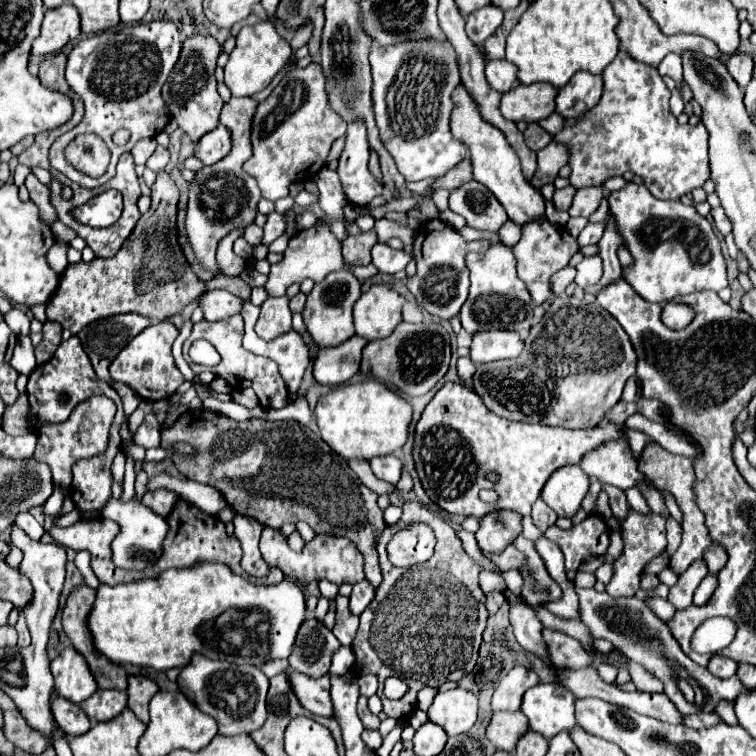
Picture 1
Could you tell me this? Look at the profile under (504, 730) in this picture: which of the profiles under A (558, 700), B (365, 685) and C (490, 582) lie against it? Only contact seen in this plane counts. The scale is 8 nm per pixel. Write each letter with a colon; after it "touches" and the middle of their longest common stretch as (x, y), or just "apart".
A: touches (526, 718)
B: apart
C: apart

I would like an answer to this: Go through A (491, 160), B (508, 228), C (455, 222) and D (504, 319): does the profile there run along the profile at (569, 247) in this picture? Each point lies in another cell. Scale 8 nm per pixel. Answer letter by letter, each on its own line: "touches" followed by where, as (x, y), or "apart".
A: touches (532, 220)
B: touches (519, 237)
C: apart
D: touches (522, 278)

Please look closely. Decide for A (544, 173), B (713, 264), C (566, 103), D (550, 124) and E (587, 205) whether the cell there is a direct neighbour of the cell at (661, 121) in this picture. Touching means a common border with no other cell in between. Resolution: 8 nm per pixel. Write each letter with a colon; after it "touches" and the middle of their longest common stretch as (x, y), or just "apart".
A: touches (564, 147)
B: touches (657, 197)
C: touches (593, 105)
D: touches (561, 129)
E: touches (588, 186)

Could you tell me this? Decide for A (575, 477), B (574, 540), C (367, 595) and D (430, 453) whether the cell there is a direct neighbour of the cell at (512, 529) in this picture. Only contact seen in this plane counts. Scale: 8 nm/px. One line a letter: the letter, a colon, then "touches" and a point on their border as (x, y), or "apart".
A: apart
B: apart
C: apart
D: touches (502, 509)

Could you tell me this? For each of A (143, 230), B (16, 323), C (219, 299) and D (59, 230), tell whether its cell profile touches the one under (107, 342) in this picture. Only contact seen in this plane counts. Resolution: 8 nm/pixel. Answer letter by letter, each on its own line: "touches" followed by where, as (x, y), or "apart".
A: touches (116, 314)
B: apart
C: apart
D: apart

